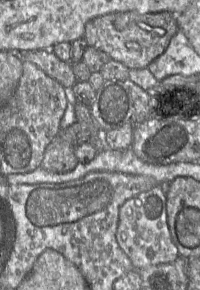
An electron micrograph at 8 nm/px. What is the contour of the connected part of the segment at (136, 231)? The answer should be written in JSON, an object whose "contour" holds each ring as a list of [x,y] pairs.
{"contour":[[[158,185],[127,200],[119,209],[116,240],[137,270],[171,263],[180,256],[169,230],[166,200],[166,186]]]}

